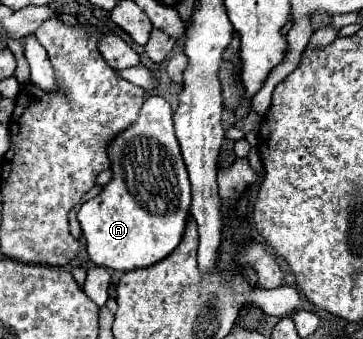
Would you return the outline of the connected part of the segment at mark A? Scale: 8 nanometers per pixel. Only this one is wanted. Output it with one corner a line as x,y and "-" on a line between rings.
161,96
147,98
133,128
129,128
125,134
121,134
121,138
117,138
117,142
113,142
113,146
109,146
109,156
113,180
103,188
99,196
85,202
79,210
79,222
87,240
89,258
99,266
123,272
153,266
177,248
185,230
185,220
189,216
191,204
189,176
179,152
179,142
175,138
173,110
169,102

